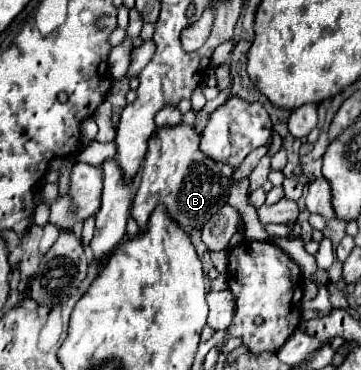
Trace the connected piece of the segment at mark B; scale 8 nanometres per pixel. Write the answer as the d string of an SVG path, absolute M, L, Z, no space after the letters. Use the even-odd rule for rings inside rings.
M179 123L175 127L159 127L155 131L153 139L149 141L149 151L147 151L147 157L145 157L143 169L141 169L141 183L139 183L139 189L135 193L133 207L131 207L131 217L137 221L139 229L145 231L153 209L157 205L165 205L169 217L175 223L179 223L187 231L191 231L191 229L199 231L215 213L221 211L221 207L227 205L229 183L231 181L221 175L221 163L217 165L211 157L207 157L205 153L199 151L199 135L195 133L193 127L183 125L183 123Z

